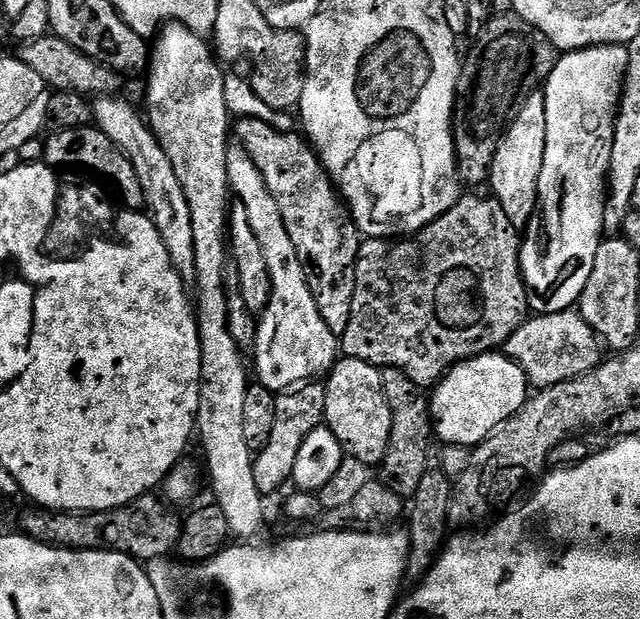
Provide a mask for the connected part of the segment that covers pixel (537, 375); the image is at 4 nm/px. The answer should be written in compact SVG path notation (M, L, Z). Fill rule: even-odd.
M563 309L558 313L531 318L525 318L518 330L503 340L502 351L523 369L524 376L533 388L553 387L592 370L592 342L597 342L598 336L584 322L579 310Z

